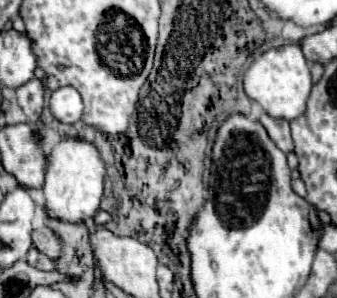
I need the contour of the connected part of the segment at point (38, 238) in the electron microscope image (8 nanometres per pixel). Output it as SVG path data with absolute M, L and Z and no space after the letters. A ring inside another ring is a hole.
M48 227L34 229L32 231L32 243L40 253L48 255L50 259L58 259L60 253L62 253L62 245L60 245L58 237Z

